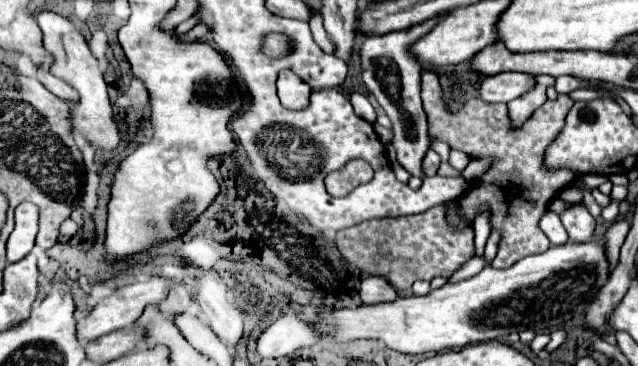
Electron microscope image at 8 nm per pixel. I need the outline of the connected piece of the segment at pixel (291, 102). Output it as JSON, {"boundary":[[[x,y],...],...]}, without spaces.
{"boundary":[[[282,70],[278,76],[280,102],[290,110],[304,110],[310,104],[312,88],[300,80],[292,70]]]}

